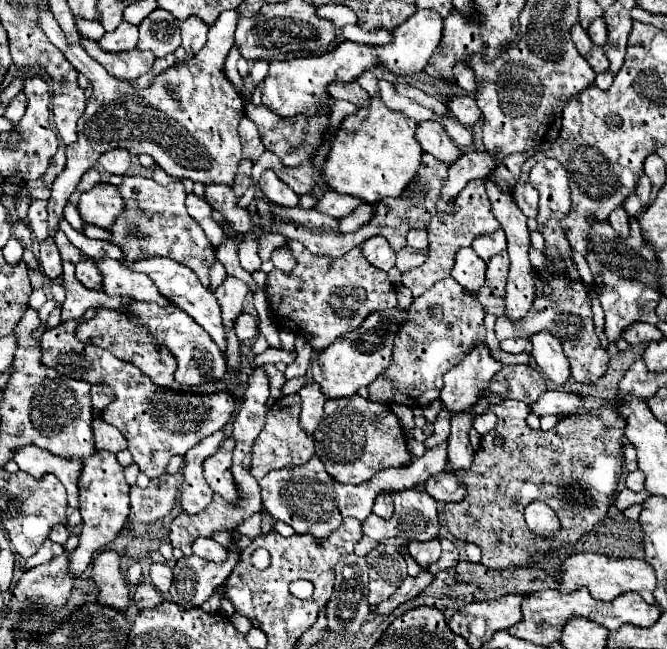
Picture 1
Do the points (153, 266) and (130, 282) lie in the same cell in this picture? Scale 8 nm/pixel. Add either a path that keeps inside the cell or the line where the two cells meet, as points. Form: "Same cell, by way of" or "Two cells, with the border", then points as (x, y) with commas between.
Two cells, with the border (119, 260), (121, 266), (128, 268), (130, 271), (148, 275), (156, 284), (156, 287), (158, 287), (158, 291), (171, 300), (173, 306)

